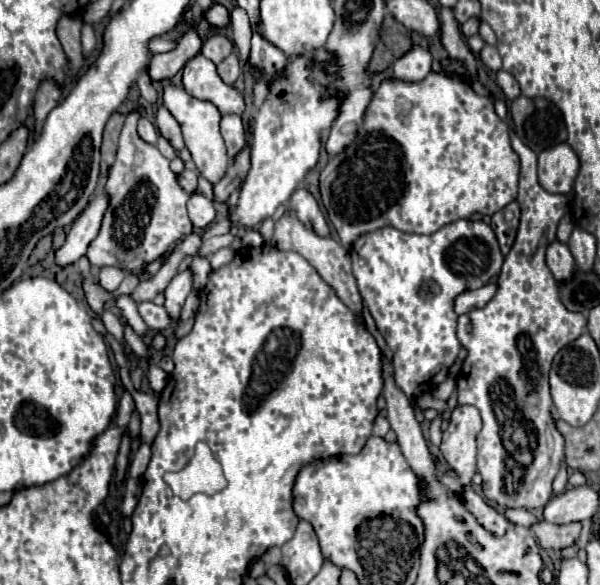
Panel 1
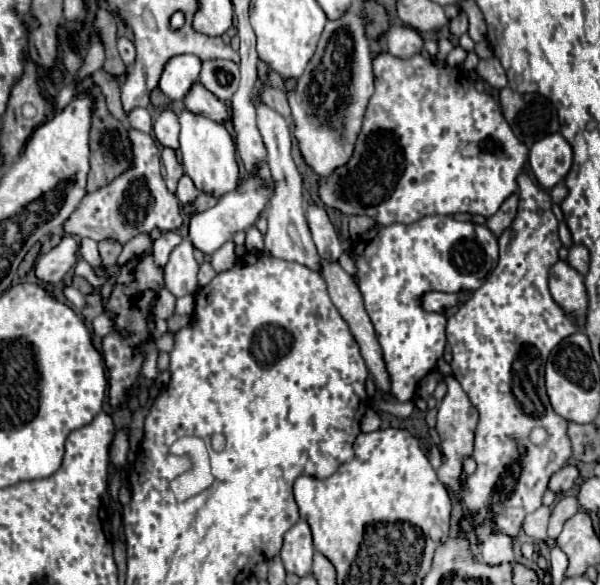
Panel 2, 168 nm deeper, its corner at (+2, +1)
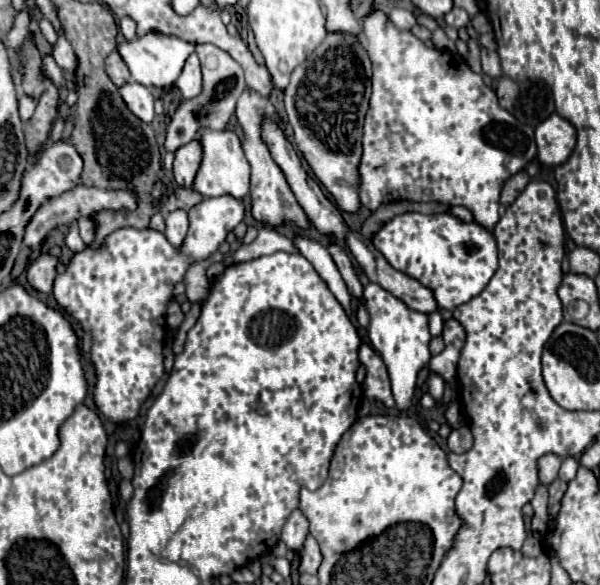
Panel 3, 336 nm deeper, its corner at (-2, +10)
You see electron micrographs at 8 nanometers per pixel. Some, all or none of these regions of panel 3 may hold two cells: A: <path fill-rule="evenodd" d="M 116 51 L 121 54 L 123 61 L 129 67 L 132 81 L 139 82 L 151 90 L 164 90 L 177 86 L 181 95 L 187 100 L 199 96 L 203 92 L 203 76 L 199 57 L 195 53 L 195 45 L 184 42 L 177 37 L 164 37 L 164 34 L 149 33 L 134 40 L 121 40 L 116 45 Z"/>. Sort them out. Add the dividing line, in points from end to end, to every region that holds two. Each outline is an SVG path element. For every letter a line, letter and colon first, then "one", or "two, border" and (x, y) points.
A: two, border (194, 53), (184, 62), (181, 72), (174, 81), (174, 85)

